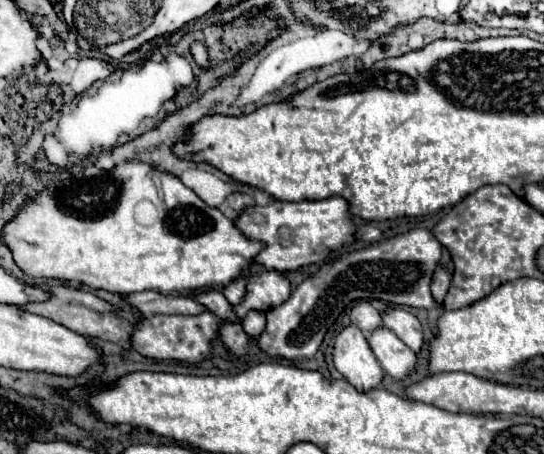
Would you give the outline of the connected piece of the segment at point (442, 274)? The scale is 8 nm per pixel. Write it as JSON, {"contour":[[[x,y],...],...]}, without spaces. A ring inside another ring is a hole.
{"contour":[[[439,263],[435,267],[433,281],[431,281],[431,293],[433,293],[437,303],[443,303],[443,297],[445,297],[447,289],[449,289],[449,283],[451,283],[451,273],[449,273],[449,269],[443,263]]]}

